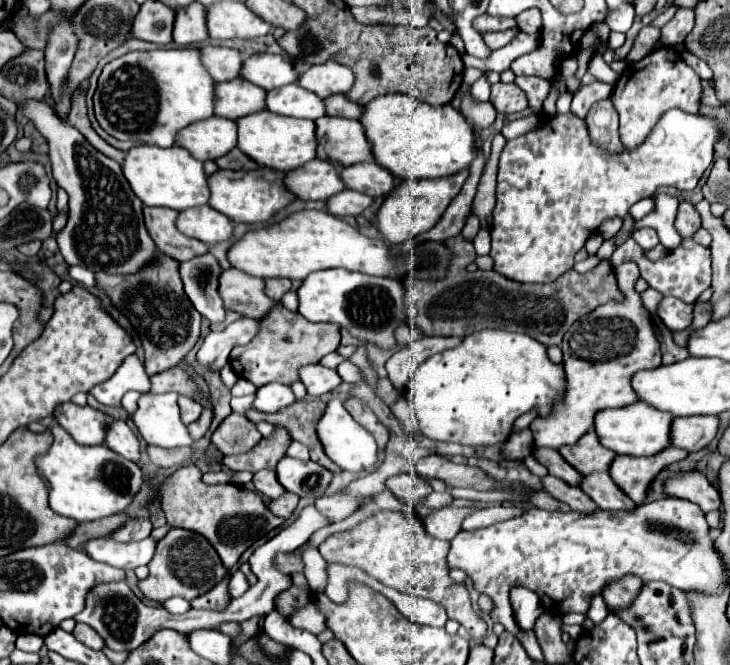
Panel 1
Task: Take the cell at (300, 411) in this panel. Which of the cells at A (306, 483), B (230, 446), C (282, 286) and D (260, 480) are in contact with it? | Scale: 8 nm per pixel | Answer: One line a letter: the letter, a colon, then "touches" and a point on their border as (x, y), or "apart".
A: touches (322, 465)
B: touches (250, 419)
C: apart
D: apart

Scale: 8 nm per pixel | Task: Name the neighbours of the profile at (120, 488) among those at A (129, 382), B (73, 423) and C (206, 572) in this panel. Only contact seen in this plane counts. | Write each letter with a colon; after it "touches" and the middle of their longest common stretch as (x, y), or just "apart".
A: apart
B: touches (74, 438)
C: apart

